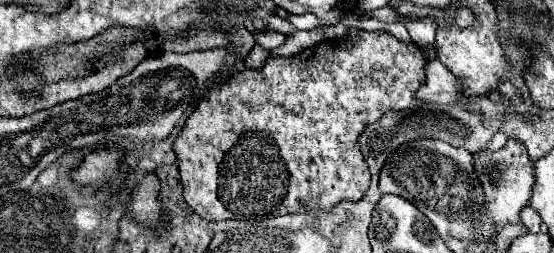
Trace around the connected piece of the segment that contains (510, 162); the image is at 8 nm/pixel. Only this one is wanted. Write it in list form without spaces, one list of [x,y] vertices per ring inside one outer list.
[[[509,138],[507,144],[497,152],[483,150],[483,152],[473,154],[473,162],[475,162],[475,168],[477,168],[479,180],[483,184],[483,190],[485,190],[485,202],[487,204],[485,204],[483,212],[487,214],[487,218],[491,218],[497,224],[497,232],[501,232],[507,222],[521,224],[519,212],[529,204],[531,188],[535,184],[533,162],[527,156],[525,144],[521,140]]]

